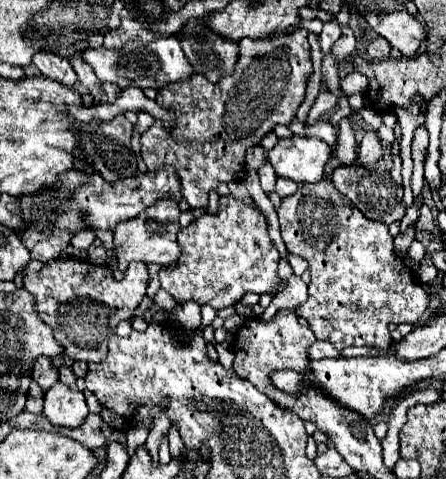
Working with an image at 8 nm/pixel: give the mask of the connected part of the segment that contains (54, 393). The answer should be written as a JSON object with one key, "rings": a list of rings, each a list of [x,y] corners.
{"rings":[[[58,381],[48,389],[44,397],[44,415],[56,427],[80,427],[88,415],[84,393],[76,385],[66,385]]]}

